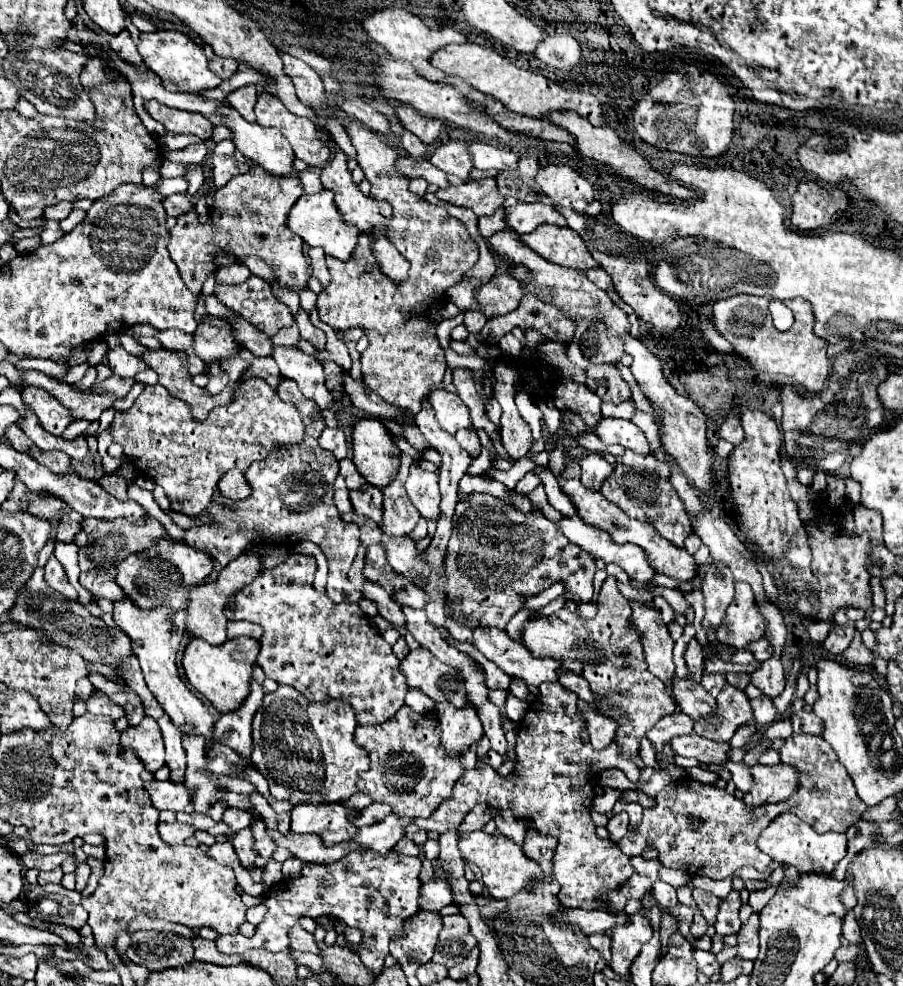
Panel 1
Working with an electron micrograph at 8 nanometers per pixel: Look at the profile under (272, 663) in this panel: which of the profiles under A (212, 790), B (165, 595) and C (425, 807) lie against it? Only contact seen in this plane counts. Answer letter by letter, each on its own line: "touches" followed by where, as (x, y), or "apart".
A: apart
B: apart
C: touches (384, 721)

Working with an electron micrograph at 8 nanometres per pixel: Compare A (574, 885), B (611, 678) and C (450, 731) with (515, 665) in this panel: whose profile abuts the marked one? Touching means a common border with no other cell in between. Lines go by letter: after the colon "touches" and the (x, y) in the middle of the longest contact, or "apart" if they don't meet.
A: touches (549, 681)
B: touches (543, 657)
C: apart

